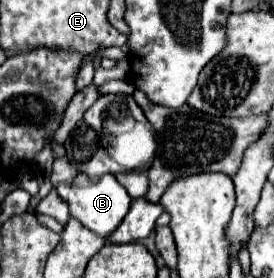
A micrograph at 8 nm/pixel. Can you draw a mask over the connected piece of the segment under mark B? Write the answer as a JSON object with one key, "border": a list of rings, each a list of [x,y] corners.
{"border":[[[78,173],[72,183],[58,183],[54,187],[54,191],[58,193],[58,197],[62,201],[66,201],[66,205],[70,209],[70,217],[78,219],[84,227],[88,227],[90,231],[94,231],[96,235],[100,235],[104,239],[122,223],[122,219],[128,213],[130,203],[132,203],[132,197],[116,181],[114,175],[102,175],[96,183],[92,183],[92,179],[88,175]]]}

